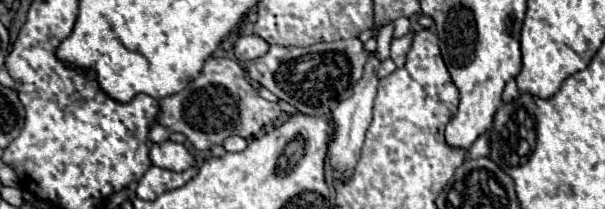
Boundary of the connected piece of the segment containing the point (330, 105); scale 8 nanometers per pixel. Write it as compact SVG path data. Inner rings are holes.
M359 38L313 44L307 48L271 46L269 52L249 62L249 76L271 90L277 98L293 104L299 112L311 116L329 116L339 102L349 98L355 82L363 74L367 52Z

